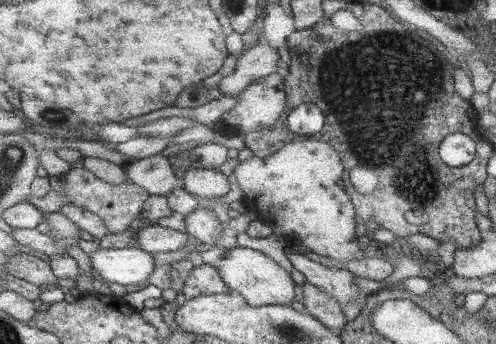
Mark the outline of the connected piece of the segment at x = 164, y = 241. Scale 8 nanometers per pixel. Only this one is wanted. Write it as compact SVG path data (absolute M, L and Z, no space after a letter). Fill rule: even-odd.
M163 223L141 226L136 233L140 248L151 254L181 250L191 237L186 230L169 229Z

